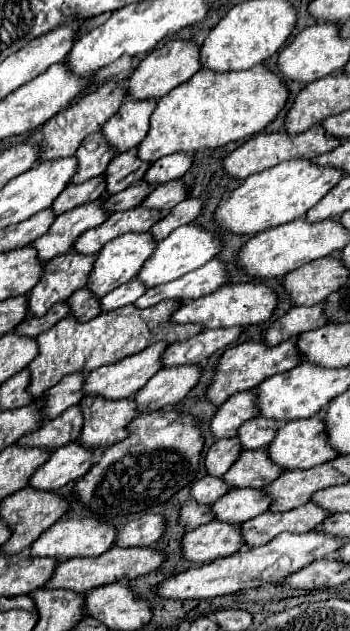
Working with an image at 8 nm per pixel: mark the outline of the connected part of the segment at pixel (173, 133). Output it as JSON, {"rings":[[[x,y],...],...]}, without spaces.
{"rings":[[[265,65],[225,73],[201,69],[189,81],[159,99],[157,109],[151,115],[151,129],[139,145],[139,157],[143,161],[157,161],[159,157],[177,151],[195,153],[203,147],[223,147],[229,141],[251,137],[279,115],[287,99],[289,89],[281,77]]]}

